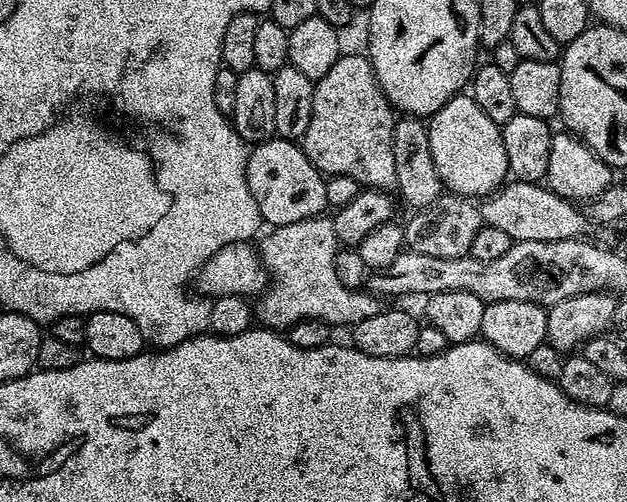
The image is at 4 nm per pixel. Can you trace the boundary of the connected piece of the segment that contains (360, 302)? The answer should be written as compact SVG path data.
M325 214L314 215L310 219L301 219L300 221L292 221L288 225L280 225L279 227L267 230L267 235L261 236L262 243L260 242L260 254L262 257L262 264L266 267L266 273L268 276L268 282L261 292L260 298L262 300L256 303L256 319L263 328L266 329L289 329L292 325L296 325L301 319L319 319L325 323L330 324L331 328L338 329L338 327L346 327L346 329L353 328L354 324L364 321L364 317L376 317L376 313L380 313L384 310L384 303L379 296L371 293L366 289L355 289L352 287L345 287L340 283L338 277L336 277L336 257L340 250L340 244L336 237L336 229L334 228L333 218L327 217Z

